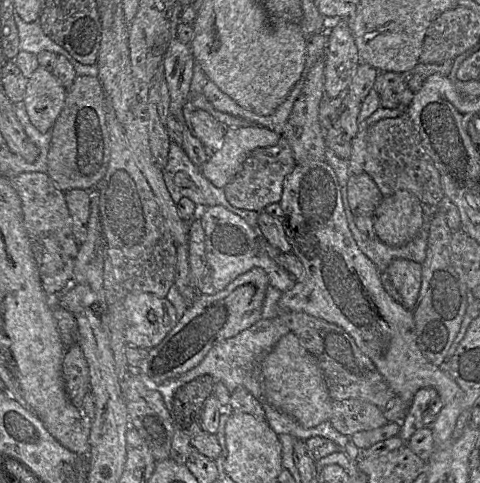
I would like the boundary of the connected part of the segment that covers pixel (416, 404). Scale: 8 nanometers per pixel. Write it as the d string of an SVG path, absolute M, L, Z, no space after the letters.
M431 387L419 389L401 421L398 433L400 439L408 442L413 433L425 426L430 426L442 408L438 392Z

